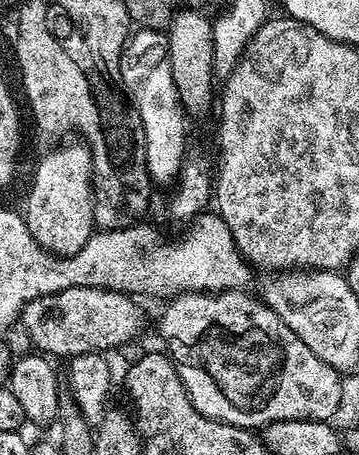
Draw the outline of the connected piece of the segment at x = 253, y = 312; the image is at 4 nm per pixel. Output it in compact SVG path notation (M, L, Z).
M246 290L185 291L164 302L167 304L164 305L163 316L159 319L159 335L163 338L164 343L162 346L165 348L166 354L170 355L172 363L175 364L177 373L195 408L210 419L219 419L223 423L231 423L234 427L248 429L262 429L273 421L285 421L286 419L334 420L334 415L339 411L339 402L343 399L343 383L339 380L342 379L340 372L325 365L325 361L321 361L321 357L317 357L317 353L313 353L313 349L309 349L309 345L305 345L305 341L301 341L301 337L297 337L297 333L293 333L293 329L289 329L289 325L285 325L285 321L281 321L281 317L277 317L277 313L273 313L273 309L269 309L262 298L255 296L254 299L253 296L247 294Z

